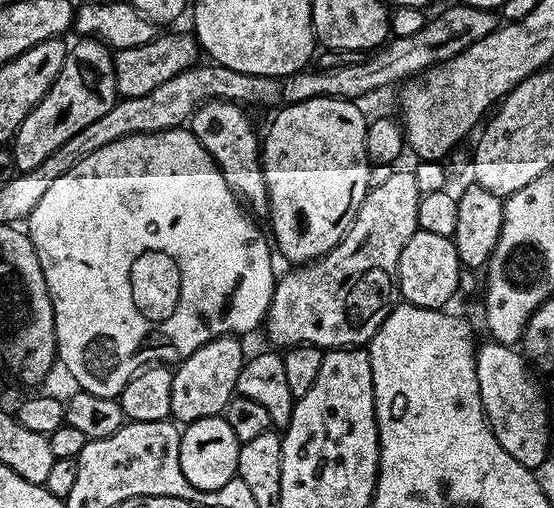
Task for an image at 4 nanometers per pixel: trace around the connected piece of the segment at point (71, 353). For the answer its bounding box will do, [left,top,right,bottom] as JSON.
[25,129,277,398]

